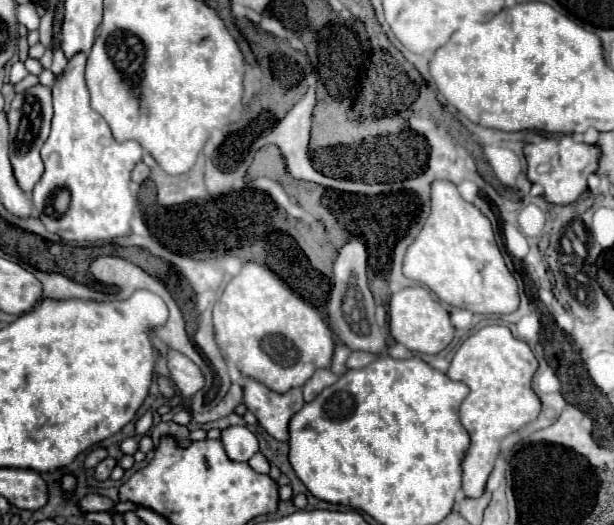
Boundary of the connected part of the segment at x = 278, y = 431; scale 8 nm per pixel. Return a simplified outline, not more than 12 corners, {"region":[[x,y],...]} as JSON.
{"region":[[247,378],[245,406],[279,442],[303,408],[301,388],[271,392]]}

